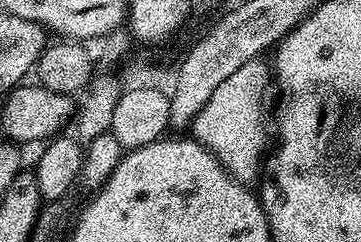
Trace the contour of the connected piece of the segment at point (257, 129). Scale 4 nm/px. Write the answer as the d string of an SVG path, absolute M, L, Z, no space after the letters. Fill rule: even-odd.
M265 59L244 62L236 74L230 75L204 102L204 110L192 121L193 139L198 140L236 180L257 181L268 152L266 144L266 91L272 88L272 68Z

